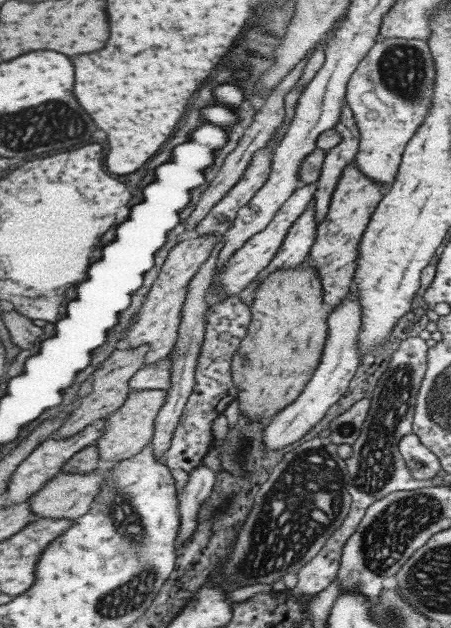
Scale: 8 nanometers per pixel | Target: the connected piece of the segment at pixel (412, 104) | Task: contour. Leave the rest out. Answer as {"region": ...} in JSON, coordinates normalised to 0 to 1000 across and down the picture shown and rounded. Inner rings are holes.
{"region":[[[836,62],[789,104],[767,134],[765,164],[796,212],[785,260],[794,272],[856,299],[874,288],[896,231],[918,215],[958,167],[962,99],[942,64]]]}

